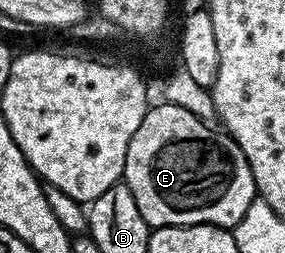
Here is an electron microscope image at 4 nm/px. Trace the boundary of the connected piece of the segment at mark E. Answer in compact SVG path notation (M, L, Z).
M175 104L150 106L139 124L139 132L131 136L125 157L123 184L135 196L139 212L150 228L158 226L223 226L232 228L247 216L253 199L258 197L255 176L247 164L247 156L228 133L216 134L210 123Z

